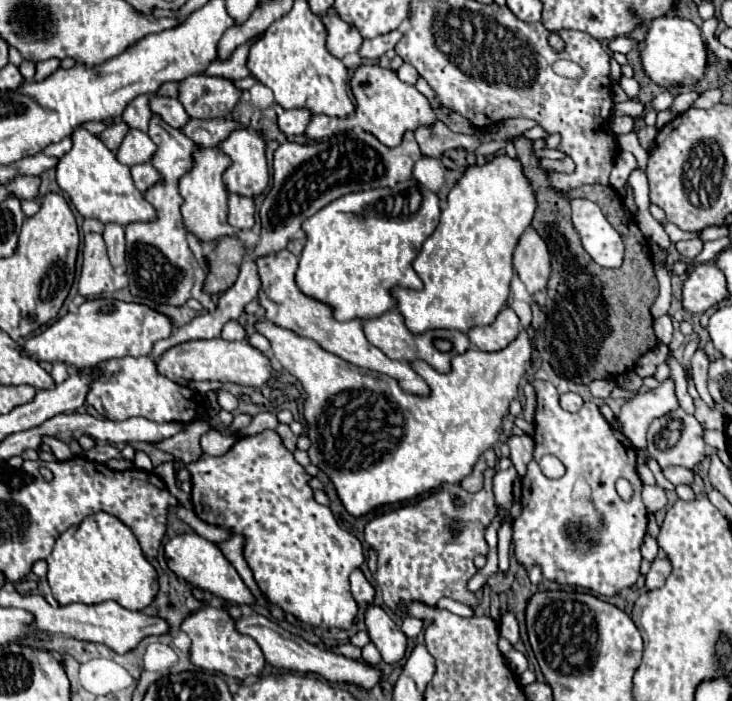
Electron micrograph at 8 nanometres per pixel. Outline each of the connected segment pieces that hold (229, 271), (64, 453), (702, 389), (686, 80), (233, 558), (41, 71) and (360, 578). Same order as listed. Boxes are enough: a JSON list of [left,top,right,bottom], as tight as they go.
[[205,236,245,294],[41,436,73,462],[691,350,713,406],[641,16,707,88],[219,534,261,600],[35,58,59,82],[349,570,375,604]]

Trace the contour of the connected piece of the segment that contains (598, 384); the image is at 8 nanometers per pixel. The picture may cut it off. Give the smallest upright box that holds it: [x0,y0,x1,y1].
[589,380,615,398]

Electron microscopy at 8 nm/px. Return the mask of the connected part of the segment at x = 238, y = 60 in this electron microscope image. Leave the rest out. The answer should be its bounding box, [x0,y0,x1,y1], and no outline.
[203,42,253,80]

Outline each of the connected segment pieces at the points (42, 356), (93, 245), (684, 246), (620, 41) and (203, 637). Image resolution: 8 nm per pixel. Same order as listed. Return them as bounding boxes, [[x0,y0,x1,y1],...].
[[21,300,173,370],[79,234,127,296],[677,238,703,260],[609,36,633,54],[181,606,265,680]]

